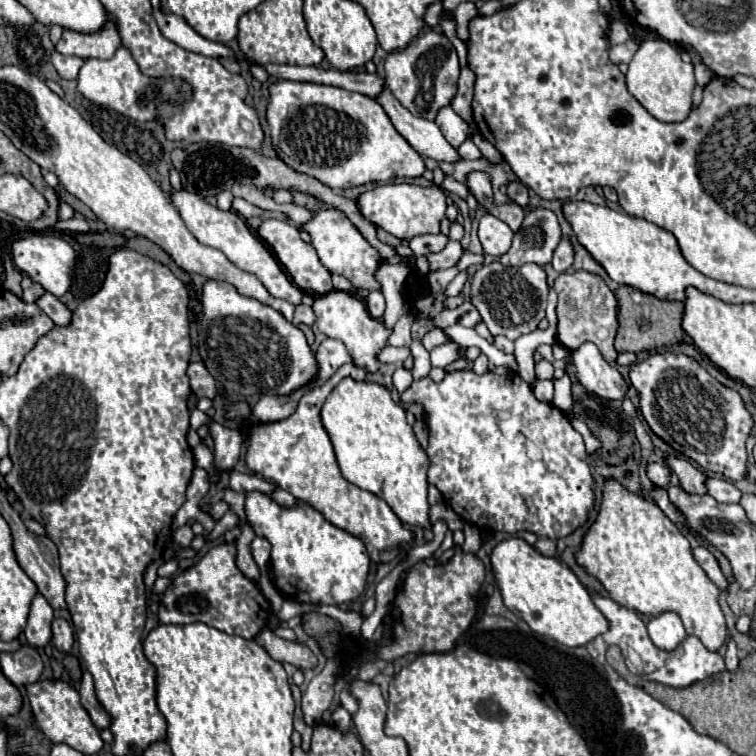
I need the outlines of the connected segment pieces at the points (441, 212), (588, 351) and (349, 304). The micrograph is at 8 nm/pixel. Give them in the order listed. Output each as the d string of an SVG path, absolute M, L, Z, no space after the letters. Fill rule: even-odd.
M383 184L371 192L365 192L359 196L359 208L363 216L373 222L375 226L387 230L389 234L409 240L417 234L439 234L439 222L445 216L445 192L437 186L421 188L413 184Z
M585 342L581 348L571 352L573 364L577 368L579 382L591 390L591 394L599 394L607 400L623 400L627 394L627 382L621 372L607 364L599 354L599 348L591 342Z
M333 290L333 292L325 294L325 296L317 296L315 298L313 312L317 316L317 328L319 328L319 332L323 332L329 338L341 340L345 344L345 348L349 350L349 354L353 358L353 364L357 368L363 368L369 374L373 374L373 372L379 370L382 363L377 360L377 354L379 354L380 350L383 350L387 338L391 336L391 330L387 330L383 326L383 322L371 318L371 314L367 312L365 304L357 296L353 296L349 292L337 292L337 290Z

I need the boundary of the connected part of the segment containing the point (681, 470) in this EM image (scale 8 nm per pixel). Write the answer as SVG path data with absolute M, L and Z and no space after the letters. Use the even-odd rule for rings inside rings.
M665 456L669 468L677 474L679 478L679 486L687 492L687 494L705 494L705 474L699 472L691 462L681 460L677 456Z

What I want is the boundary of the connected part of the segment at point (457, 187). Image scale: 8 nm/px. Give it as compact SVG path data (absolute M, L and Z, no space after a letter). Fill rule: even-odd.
M445 178L441 188L443 188L443 190L447 190L447 192L457 194L457 196L459 196L459 198L463 198L463 200L467 200L467 196L469 196L467 186L465 186L465 184L461 184L461 182L455 182L455 180L451 180L451 178Z

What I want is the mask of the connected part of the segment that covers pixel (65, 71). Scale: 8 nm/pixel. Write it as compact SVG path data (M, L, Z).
M53 52L51 62L53 62L55 70L59 72L59 76L61 76L63 80L75 80L77 74L79 74L79 68L83 66L83 58L63 56L63 54L59 54L59 52Z

